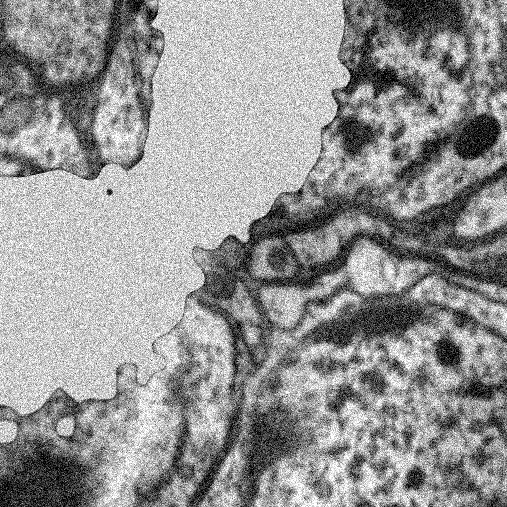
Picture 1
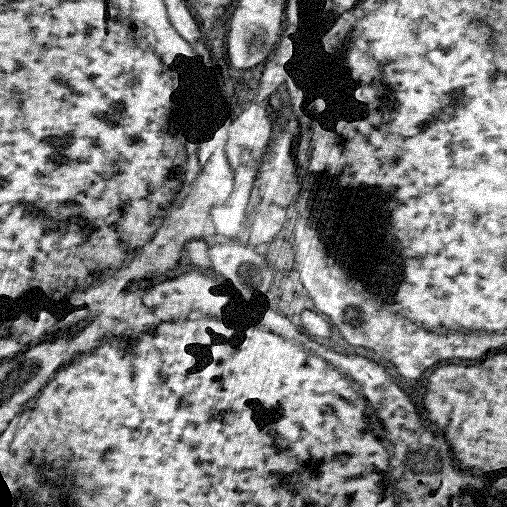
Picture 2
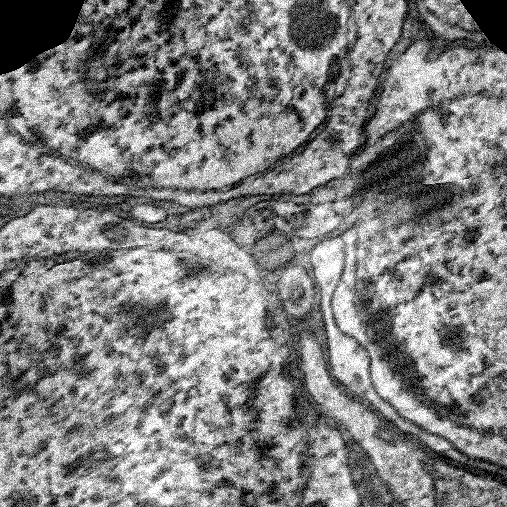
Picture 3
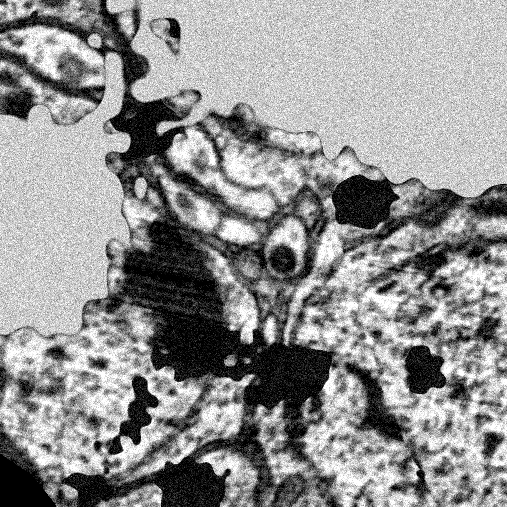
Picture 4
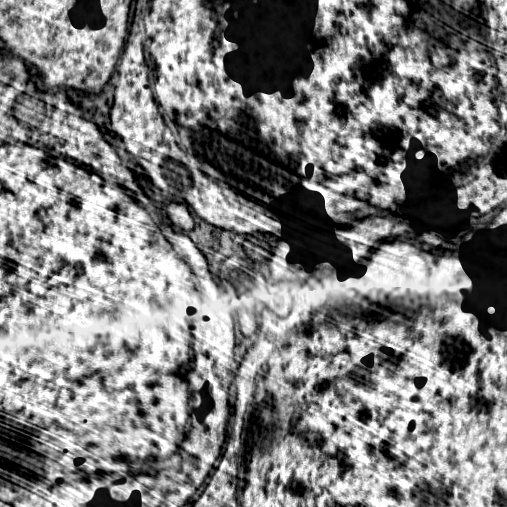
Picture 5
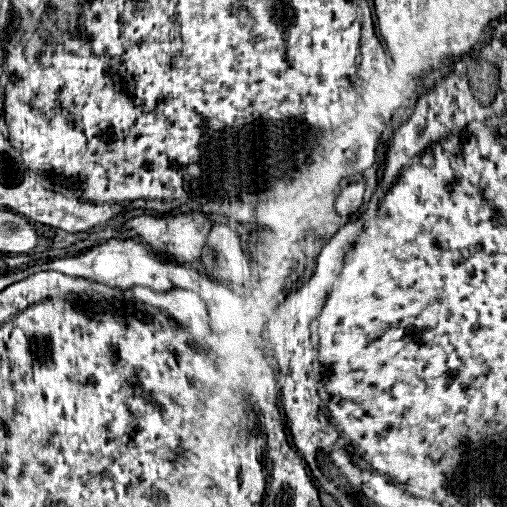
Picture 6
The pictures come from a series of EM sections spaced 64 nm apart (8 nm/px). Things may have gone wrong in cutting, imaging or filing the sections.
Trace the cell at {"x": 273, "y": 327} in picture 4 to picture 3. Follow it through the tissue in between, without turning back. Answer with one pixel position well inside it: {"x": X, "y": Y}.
{"x": 150, "y": 212}

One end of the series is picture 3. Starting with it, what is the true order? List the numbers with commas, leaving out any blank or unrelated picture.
3, 1, 5, 6, 2, 4

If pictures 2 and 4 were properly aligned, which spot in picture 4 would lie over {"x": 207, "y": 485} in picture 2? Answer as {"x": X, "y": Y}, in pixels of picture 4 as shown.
{"x": 470, "y": 414}

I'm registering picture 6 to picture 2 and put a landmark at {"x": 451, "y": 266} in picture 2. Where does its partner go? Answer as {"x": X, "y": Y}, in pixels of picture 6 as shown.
{"x": 288, "y": 74}

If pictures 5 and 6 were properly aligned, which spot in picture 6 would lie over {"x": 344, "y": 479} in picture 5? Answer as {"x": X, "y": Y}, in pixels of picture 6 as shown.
{"x": 150, "y": 498}

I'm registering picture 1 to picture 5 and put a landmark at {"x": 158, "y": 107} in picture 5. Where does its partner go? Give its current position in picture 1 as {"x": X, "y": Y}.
{"x": 140, "y": 107}

